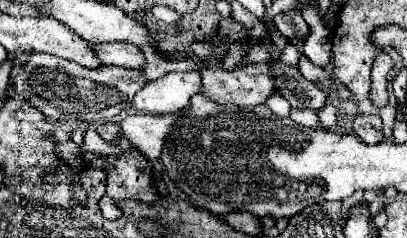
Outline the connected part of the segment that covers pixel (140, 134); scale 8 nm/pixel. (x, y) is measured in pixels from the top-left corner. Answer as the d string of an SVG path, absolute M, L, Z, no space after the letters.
M180 113L172 115L128 115L120 121L120 135L136 145L150 161L160 159L164 137L172 131L172 125L180 119Z

